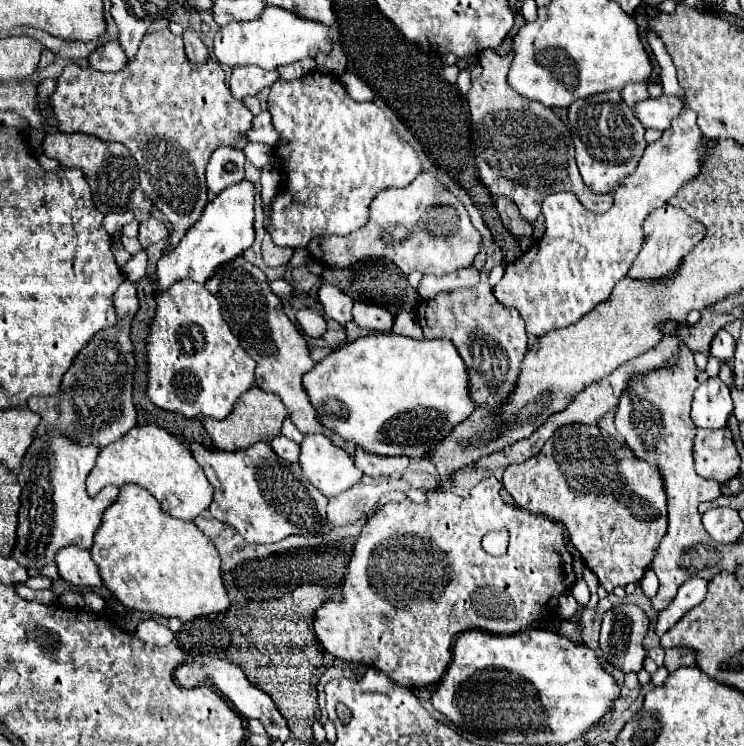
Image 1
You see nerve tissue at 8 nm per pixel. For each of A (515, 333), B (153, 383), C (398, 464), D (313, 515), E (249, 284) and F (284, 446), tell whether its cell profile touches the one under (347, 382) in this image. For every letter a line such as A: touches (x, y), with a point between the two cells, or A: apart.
A: touches (462, 360)
B: apart
C: touches (383, 455)
D: apart
E: touches (310, 401)
F: apart

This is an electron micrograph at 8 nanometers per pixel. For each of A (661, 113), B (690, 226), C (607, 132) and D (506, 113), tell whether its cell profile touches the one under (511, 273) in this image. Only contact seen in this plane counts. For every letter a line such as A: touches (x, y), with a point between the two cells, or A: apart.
A: touches (679, 114)
B: touches (644, 235)
C: touches (632, 171)
D: touches (579, 201)

